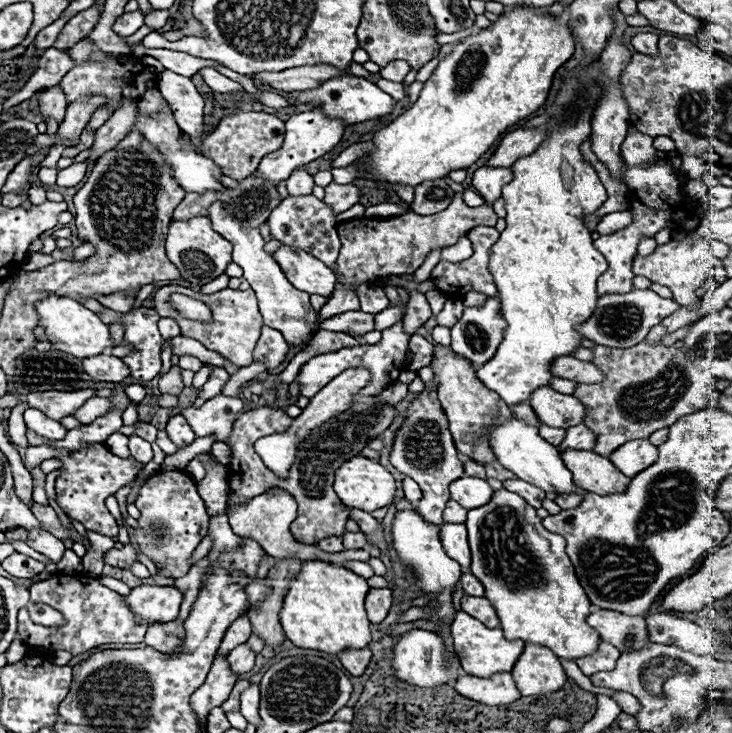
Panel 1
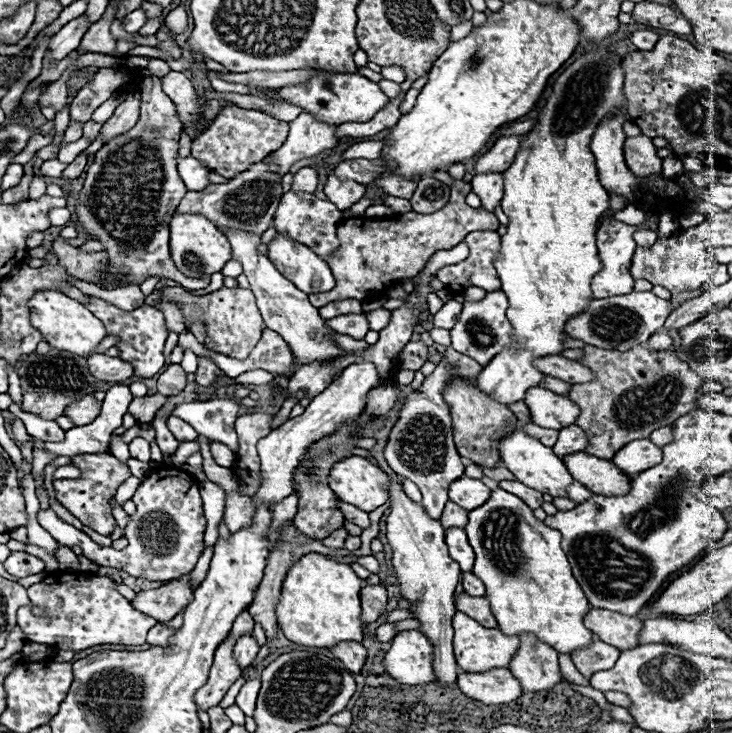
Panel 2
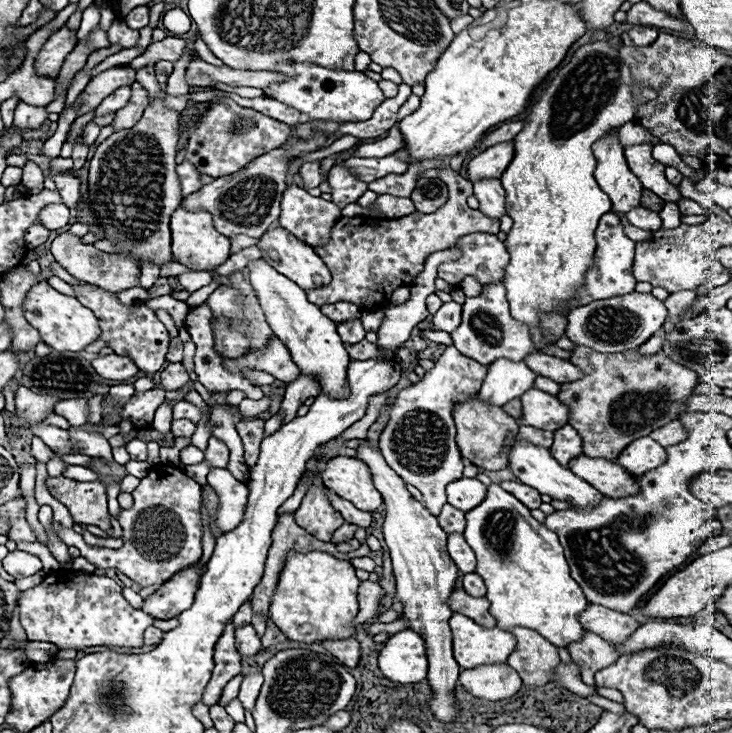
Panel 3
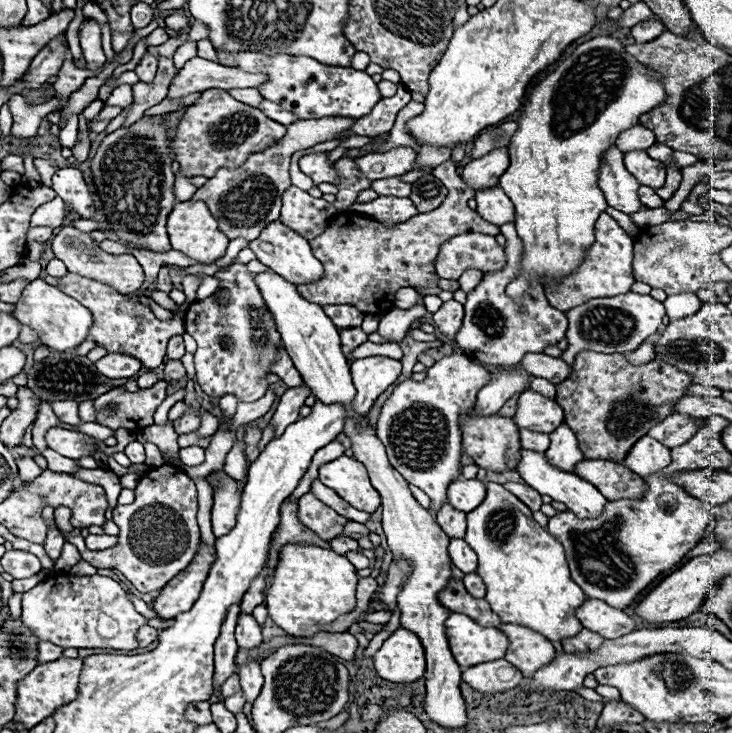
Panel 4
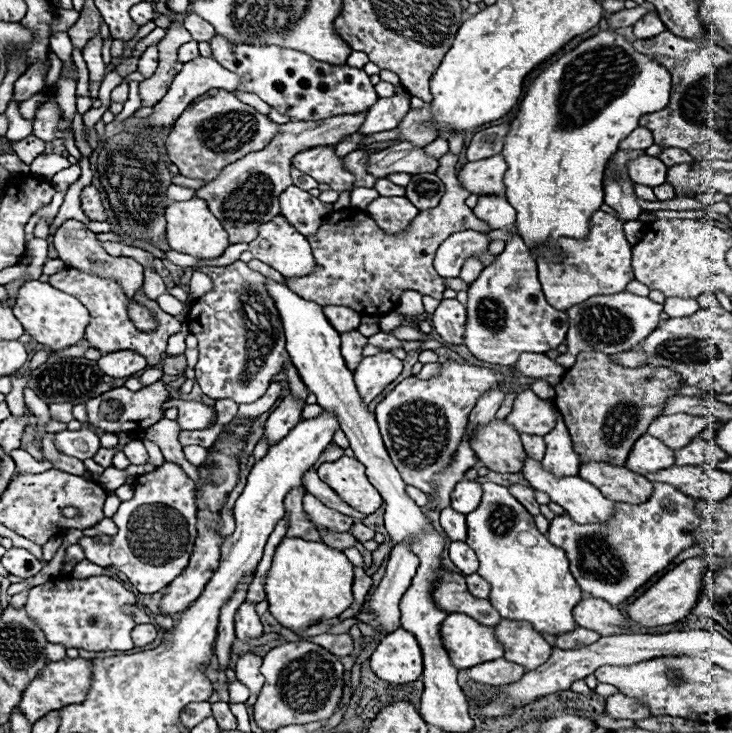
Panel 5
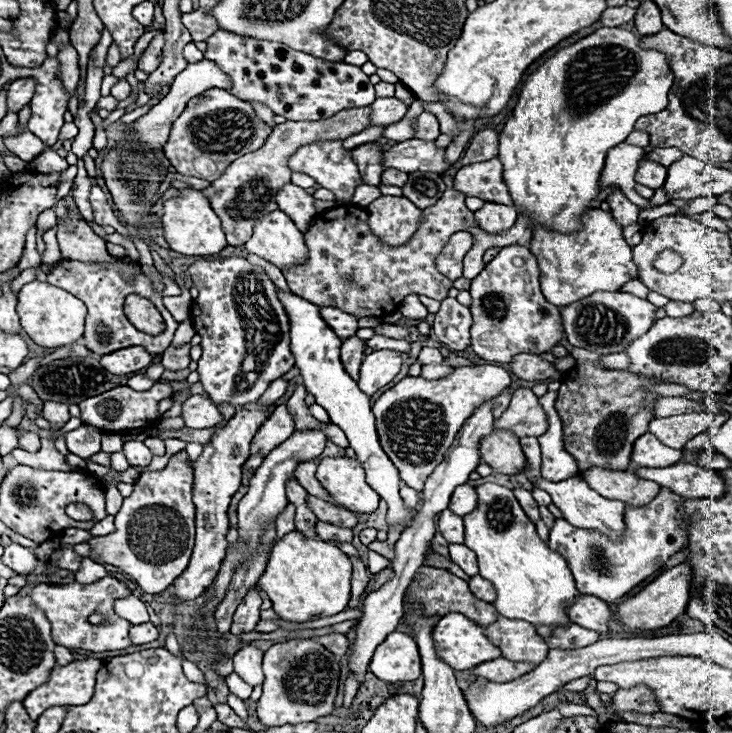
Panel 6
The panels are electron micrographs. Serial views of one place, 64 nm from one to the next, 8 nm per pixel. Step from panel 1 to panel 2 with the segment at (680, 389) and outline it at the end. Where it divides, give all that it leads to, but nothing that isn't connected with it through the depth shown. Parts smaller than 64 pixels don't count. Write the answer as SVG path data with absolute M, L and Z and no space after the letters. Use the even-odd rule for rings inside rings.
M646 344L630 348L628 352L584 346L578 362L594 372L594 380L572 384L570 392L564 396L570 396L570 400L574 400L574 404L580 408L574 424L578 424L588 436L586 452L606 460L612 460L610 456L614 456L622 444L628 444L638 436L650 436L654 428L662 428L662 424L674 424L678 416L692 412L696 408L694 400L704 384L704 380L672 352L650 352ZM588 430L604 432L592 436Z

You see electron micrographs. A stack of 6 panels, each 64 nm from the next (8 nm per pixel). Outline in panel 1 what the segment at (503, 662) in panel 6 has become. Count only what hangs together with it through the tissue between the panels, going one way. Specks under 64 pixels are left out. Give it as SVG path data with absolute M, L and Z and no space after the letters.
M500 672L490 678L478 678L470 674L458 676L458 682L454 686L462 696L476 700L486 706L500 706L500 704L512 704L520 698L520 690L514 686L510 672Z

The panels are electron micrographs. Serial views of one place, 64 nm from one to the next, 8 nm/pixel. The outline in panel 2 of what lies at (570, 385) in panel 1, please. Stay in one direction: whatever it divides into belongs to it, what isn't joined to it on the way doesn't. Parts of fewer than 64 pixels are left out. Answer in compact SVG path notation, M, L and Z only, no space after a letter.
M544 376L540 388L546 388L546 390L550 390L550 392L554 392L554 394L566 394L566 392L570 390L570 384L564 384L564 382L556 380L556 378L548 378L548 376Z

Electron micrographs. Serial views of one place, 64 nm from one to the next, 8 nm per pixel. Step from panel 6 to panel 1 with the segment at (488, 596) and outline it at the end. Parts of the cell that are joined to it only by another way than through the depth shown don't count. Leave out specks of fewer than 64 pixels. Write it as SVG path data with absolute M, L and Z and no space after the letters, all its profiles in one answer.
M464 572L460 578L460 584L468 596L484 596L484 586L472 572Z

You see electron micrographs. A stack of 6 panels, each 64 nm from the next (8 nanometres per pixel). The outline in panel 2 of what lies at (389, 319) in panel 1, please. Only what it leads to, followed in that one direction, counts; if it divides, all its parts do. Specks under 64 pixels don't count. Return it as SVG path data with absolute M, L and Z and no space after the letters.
M378 308L378 310L372 310L372 312L364 312L364 314L366 314L370 330L376 330L376 332L382 330L388 324L388 318L390 318L390 310L386 310L386 308Z

